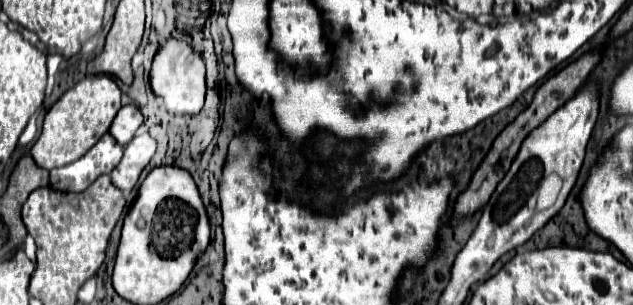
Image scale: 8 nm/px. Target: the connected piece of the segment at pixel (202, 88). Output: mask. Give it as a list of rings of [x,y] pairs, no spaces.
[[[170,40],[158,50],[154,58],[150,70],[150,86],[154,94],[162,98],[170,114],[198,114],[204,106],[204,94],[206,94],[204,60],[186,42]]]

